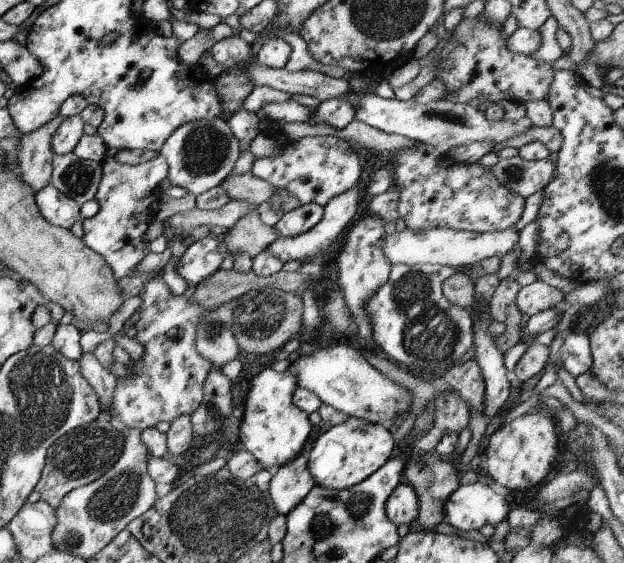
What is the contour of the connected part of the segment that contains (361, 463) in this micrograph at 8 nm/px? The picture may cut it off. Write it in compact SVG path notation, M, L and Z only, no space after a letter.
M349 416L343 423L317 436L311 443L306 466L315 485L335 491L346 490L377 471L394 451L395 438L386 425Z

